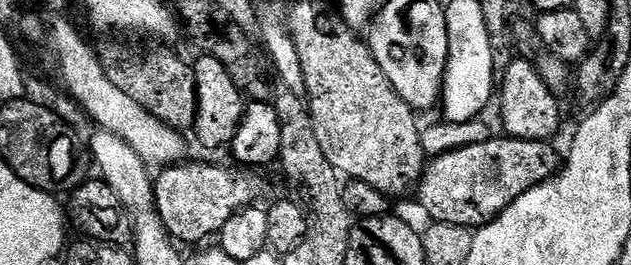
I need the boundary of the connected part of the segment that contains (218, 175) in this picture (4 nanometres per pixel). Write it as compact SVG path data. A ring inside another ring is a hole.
M192 161L187 163L177 163L161 168L154 181L154 208L156 214L162 219L162 223L168 229L168 234L177 242L183 241L204 241L211 233L219 234L225 223L248 206L255 206L268 189L268 181L263 177L263 172L249 171L244 167L236 169L223 169L220 165L207 165L204 161Z

